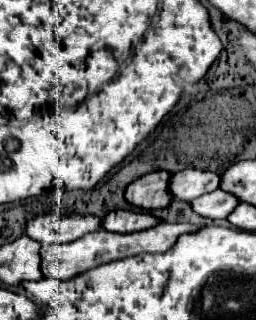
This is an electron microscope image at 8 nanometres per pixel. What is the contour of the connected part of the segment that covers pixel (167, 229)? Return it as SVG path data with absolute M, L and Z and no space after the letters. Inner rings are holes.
M162 222L150 230L140 230L140 232L132 232L132 234L116 234L116 232L108 232L108 230L98 230L92 234L82 236L80 240L68 242L68 244L52 244L44 250L44 266L46 266L46 274L58 280L70 280L72 276L78 276L90 268L102 266L106 262L112 260L120 260L120 258L128 258L134 254L144 254L144 252L166 252L170 250L178 236L182 234L194 234L200 232L204 228L204 224L168 224Z

